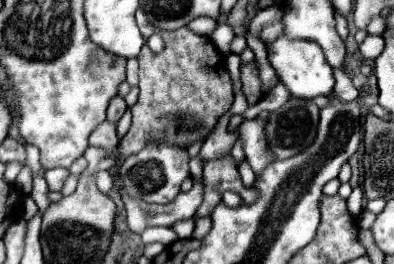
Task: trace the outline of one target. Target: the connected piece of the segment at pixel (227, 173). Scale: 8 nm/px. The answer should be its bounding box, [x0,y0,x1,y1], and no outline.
[196,154,256,216]

